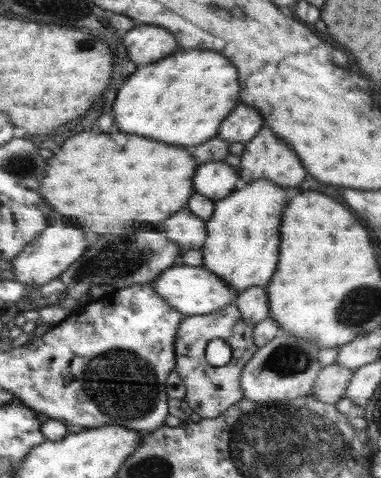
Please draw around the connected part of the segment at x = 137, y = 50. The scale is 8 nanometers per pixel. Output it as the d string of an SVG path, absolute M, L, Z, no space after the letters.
M155 25L131 29L123 37L123 45L125 45L127 57L137 65L159 61L177 49L175 37L167 29L161 29Z

